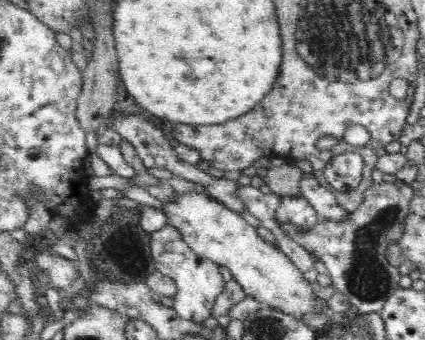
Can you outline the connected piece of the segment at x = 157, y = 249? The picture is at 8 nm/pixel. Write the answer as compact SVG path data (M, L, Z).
M169 226L160 227L158 231L150 233L151 255L155 269L171 277L177 285L178 314L184 320L204 323L211 317L216 297L224 291L219 265L210 259L198 256L178 234L176 229Z

